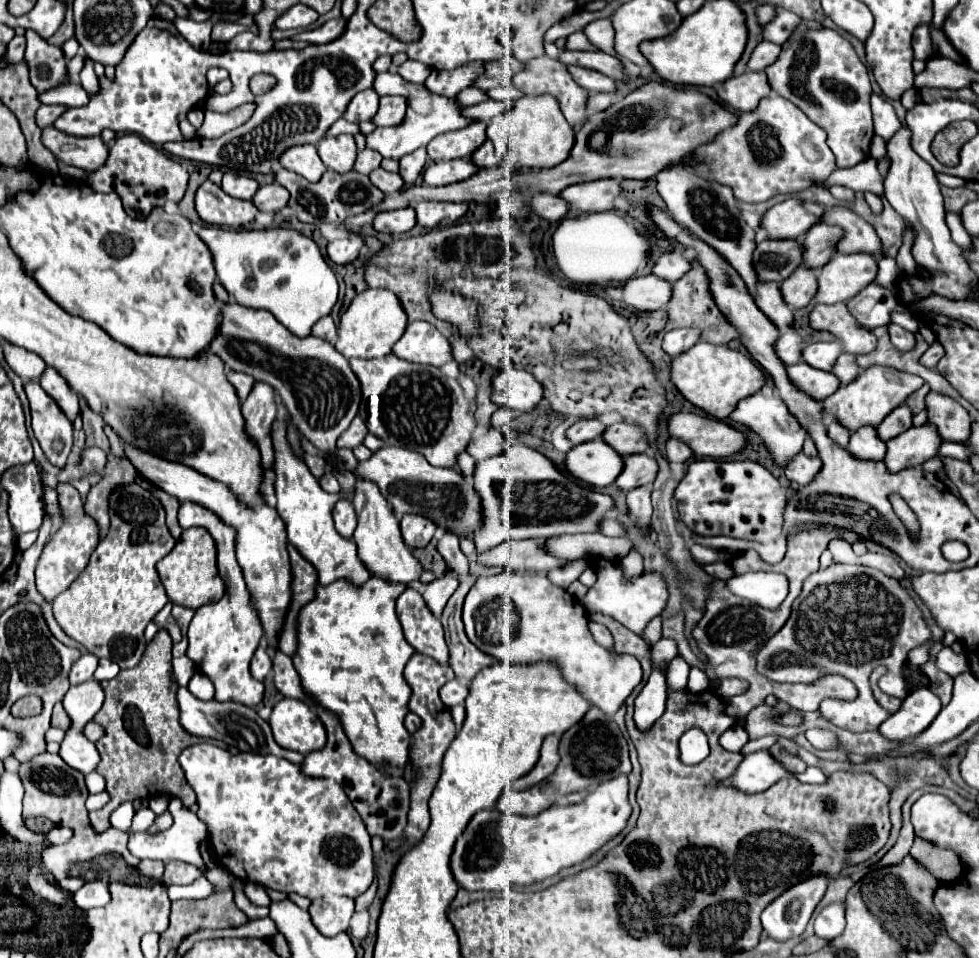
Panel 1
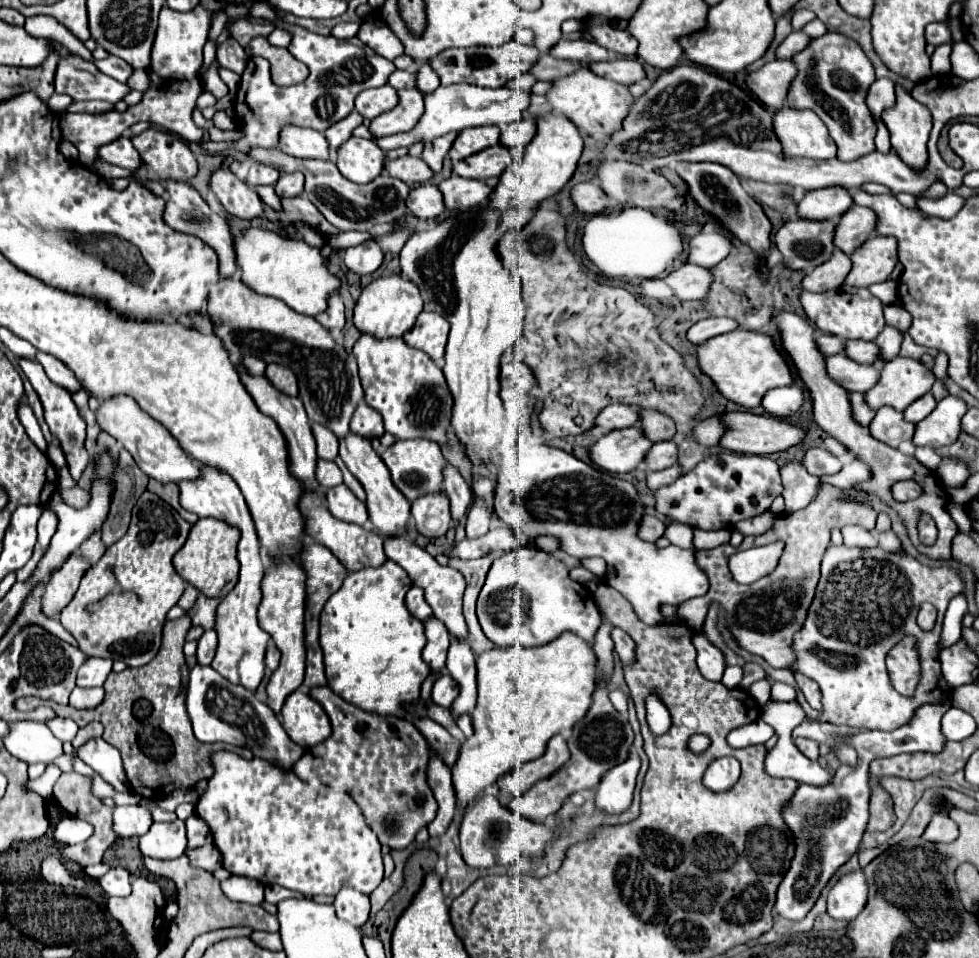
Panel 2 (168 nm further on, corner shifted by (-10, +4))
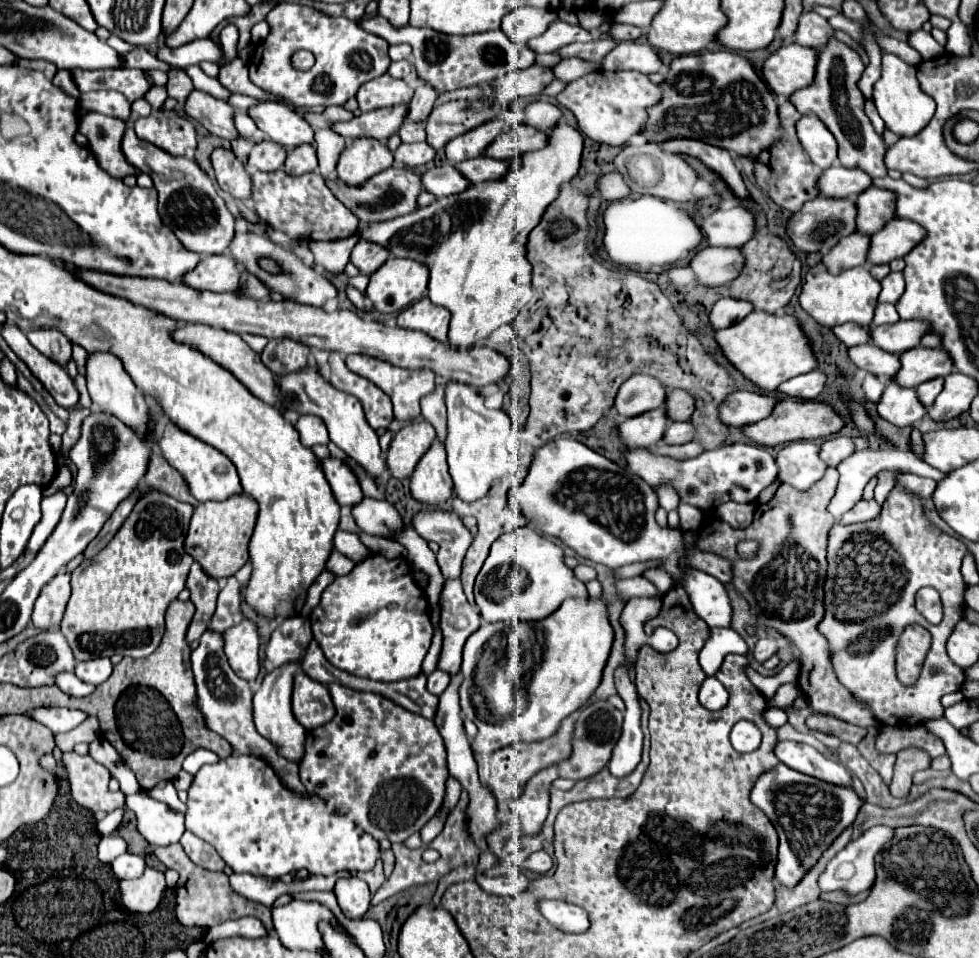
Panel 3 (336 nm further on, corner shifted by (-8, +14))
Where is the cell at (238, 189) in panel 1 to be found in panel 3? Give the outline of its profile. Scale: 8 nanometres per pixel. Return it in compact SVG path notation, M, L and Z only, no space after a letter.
M261 141L249 153L247 165L251 169L259 169L259 171L277 171L283 167L285 157L287 157L287 153L281 145L273 143L273 141Z

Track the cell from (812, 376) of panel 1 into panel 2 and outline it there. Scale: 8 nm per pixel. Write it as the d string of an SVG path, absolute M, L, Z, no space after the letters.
M831 355L827 357L827 371L829 375L843 387L847 387L849 393L855 391L869 391L881 375L879 367L873 365L861 365L847 355Z

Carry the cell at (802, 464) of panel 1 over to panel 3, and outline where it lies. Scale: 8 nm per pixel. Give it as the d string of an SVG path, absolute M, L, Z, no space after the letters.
M837 437L837 439L827 439L821 445L821 459L829 467L837 467L845 457L849 457L855 451L853 439L851 437Z

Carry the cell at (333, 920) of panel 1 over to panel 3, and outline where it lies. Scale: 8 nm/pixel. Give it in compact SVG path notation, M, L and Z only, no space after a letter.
M343 877L337 879L335 889L333 889L337 903L341 907L341 911L345 913L345 917L349 919L361 919L367 909L369 909L369 901L371 901L371 893L365 881L361 881L359 877Z

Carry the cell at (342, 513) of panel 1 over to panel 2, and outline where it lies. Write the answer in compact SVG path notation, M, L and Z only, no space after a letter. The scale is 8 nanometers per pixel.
M345 483L329 487L325 497L327 497L327 509L331 511L333 517L357 525L363 525L369 519L365 503L359 501Z

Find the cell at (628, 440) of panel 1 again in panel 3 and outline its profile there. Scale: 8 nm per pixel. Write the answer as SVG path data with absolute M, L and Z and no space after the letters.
M681 389L669 391L669 397L665 399L665 411L669 413L671 421L689 421L693 413L693 397Z

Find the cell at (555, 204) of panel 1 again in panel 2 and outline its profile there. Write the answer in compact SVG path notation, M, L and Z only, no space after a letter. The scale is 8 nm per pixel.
M597 183L575 185L571 191L571 197L573 197L573 203L577 205L577 209L587 215L599 215L611 205L607 193Z

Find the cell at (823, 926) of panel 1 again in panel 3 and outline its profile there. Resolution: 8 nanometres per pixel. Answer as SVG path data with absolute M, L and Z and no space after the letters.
M871 827L867 829L859 839L851 841L841 853L837 853L829 865L825 867L825 871L819 877L819 887L821 891L845 891L847 895L857 895L861 891L871 889L873 881L875 881L875 869L869 869L873 865L873 857L875 853L881 849L881 845L885 841L889 841L893 837L893 829L891 827Z

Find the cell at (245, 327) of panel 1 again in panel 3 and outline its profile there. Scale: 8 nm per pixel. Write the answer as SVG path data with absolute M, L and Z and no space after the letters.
M225 253L203 257L197 269L183 277L183 283L199 291L239 293L245 287L245 277L239 273L235 261Z

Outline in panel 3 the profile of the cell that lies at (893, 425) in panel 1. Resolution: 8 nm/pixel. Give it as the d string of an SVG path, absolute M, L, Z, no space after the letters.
M937 377L937 379L931 379L931 381L921 383L921 385L917 387L917 397L919 397L919 401L921 401L925 407L929 407L929 405L933 405L933 401L935 401L935 397L941 393L941 389L943 389L943 379Z

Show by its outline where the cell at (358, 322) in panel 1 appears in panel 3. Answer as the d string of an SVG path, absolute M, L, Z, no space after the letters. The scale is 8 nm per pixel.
M389 257L377 273L371 275L365 297L379 313L397 313L427 293L429 269L411 259Z

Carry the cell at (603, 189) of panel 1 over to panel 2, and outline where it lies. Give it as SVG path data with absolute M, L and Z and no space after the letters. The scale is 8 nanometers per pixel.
M603 161L597 171L597 183L619 205L635 205L635 207L655 209L655 207L665 207L669 201L679 197L677 189L661 173L653 173L653 171L647 173L639 165L633 165L627 161Z

